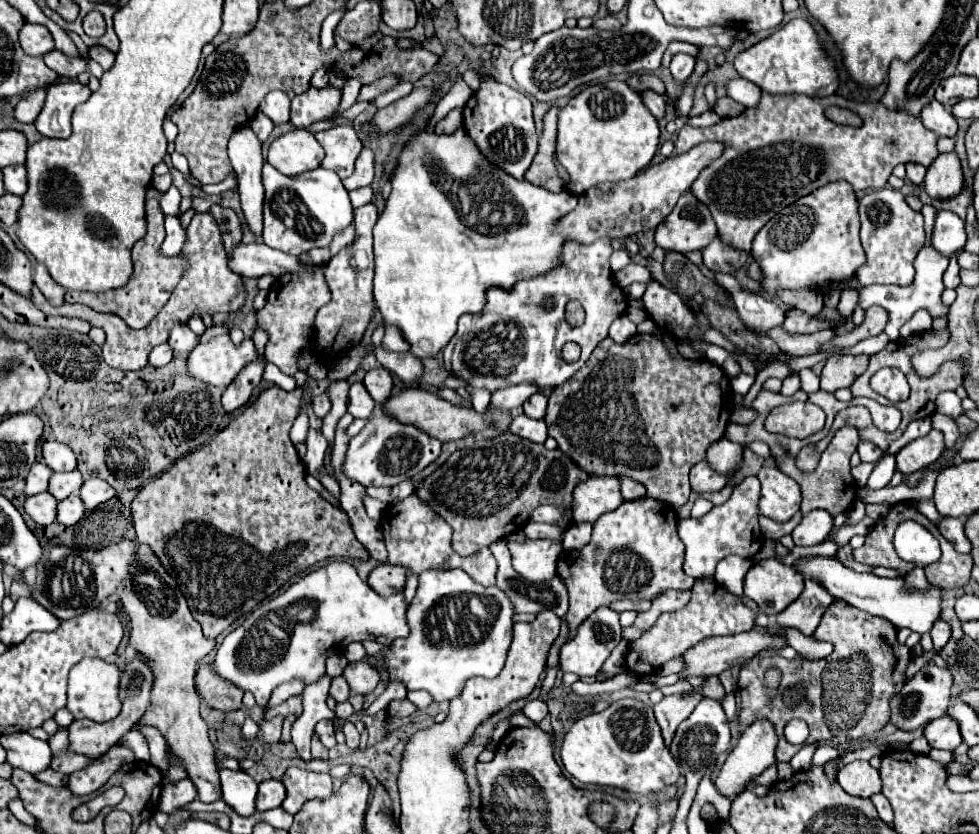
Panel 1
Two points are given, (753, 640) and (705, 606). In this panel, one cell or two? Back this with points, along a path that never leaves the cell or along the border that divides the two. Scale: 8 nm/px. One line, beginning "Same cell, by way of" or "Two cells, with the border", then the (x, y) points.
Two cells, with the border (681, 657), (686, 649), (691, 649), (696, 643), (708, 637), (730, 636), (751, 631), (753, 628)

